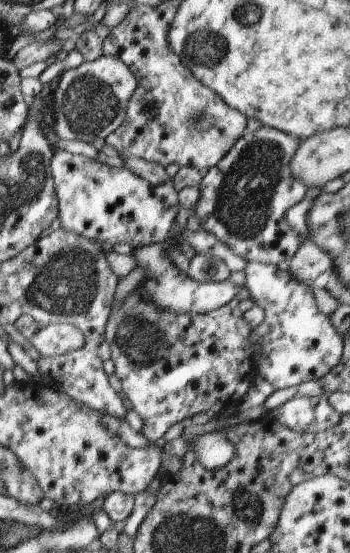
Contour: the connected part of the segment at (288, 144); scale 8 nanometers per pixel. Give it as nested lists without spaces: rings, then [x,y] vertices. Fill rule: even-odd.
[[[260,126],[256,131],[244,131],[234,142],[228,153],[214,167],[209,167],[202,174],[198,183],[198,201],[193,208],[193,215],[200,220],[200,228],[212,233],[220,243],[224,243],[232,253],[246,262],[258,262],[277,265],[288,261],[300,245],[298,233],[290,229],[284,220],[284,214],[292,205],[302,201],[305,187],[294,177],[290,177],[288,161],[298,149],[299,139],[280,130]]]

